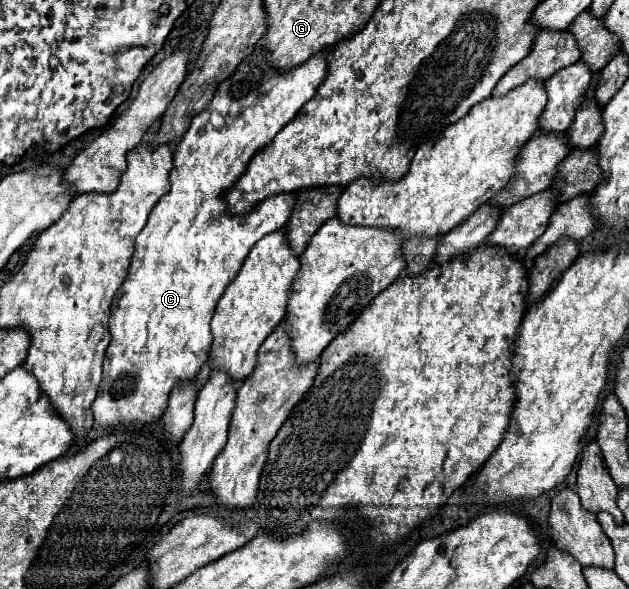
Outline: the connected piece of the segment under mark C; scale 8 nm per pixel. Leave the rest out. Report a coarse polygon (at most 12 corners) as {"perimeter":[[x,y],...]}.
{"perimeter":[[257,47],[173,155],[111,305],[91,407],[151,423],[297,193],[223,195],[327,77]]}

